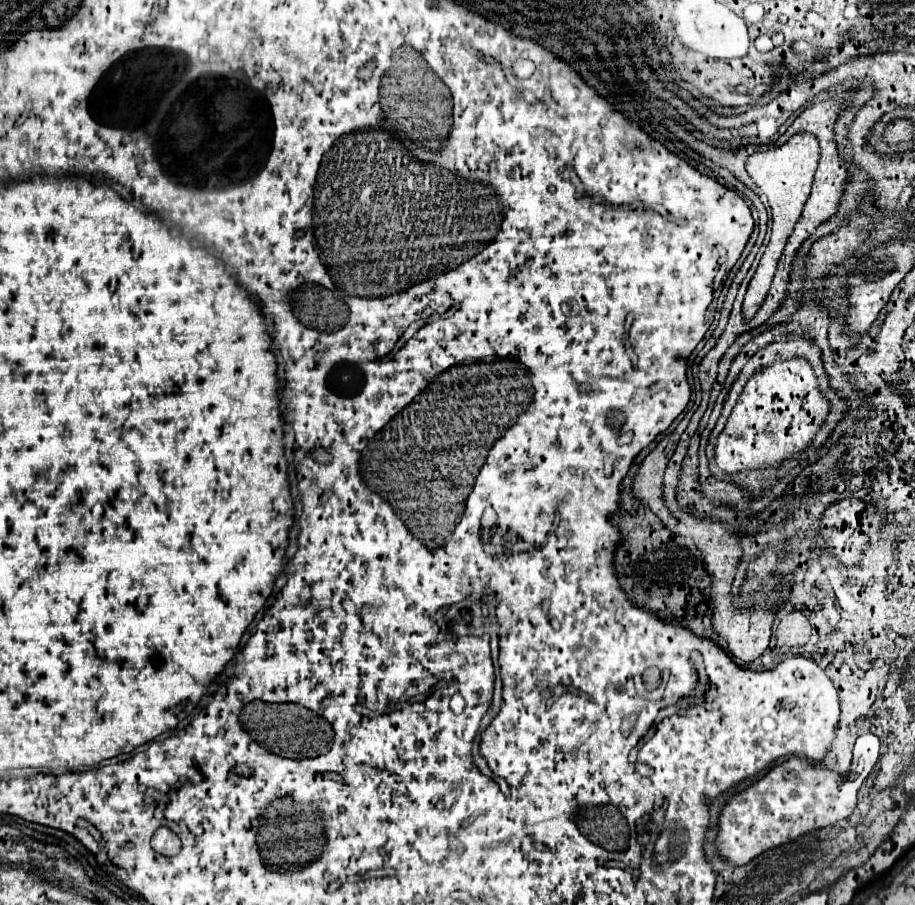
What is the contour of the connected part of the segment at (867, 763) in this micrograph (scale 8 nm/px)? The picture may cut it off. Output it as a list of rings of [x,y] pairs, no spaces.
[[[875,734],[861,736],[853,750],[853,772],[869,774],[879,758],[879,738]]]

